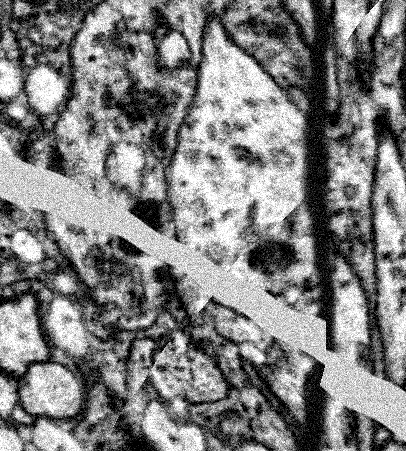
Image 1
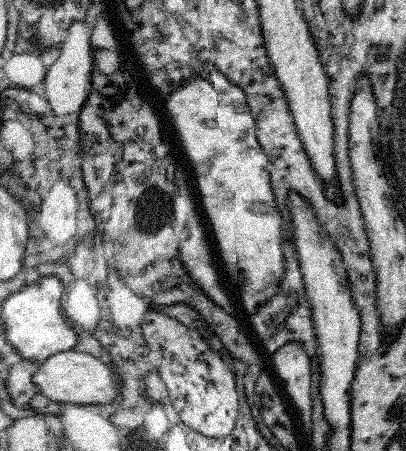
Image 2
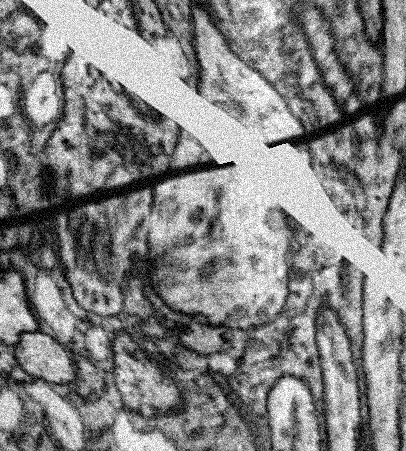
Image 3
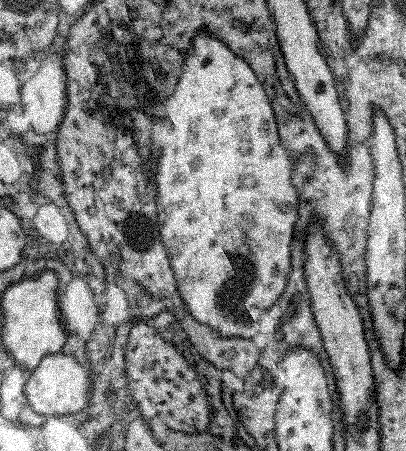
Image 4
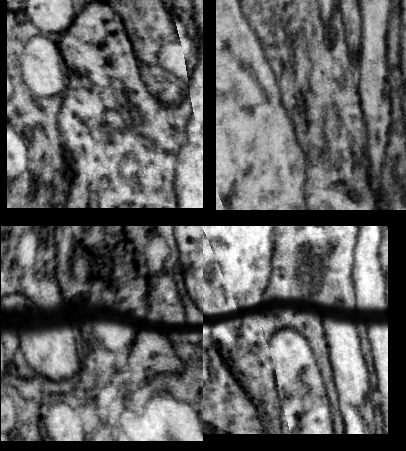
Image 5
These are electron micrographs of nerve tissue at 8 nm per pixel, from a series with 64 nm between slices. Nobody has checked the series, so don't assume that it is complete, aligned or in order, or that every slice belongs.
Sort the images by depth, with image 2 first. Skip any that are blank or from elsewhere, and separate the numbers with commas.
2, 4, 1, 3, 5

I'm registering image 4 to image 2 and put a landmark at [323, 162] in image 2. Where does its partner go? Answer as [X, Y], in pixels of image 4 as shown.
[344, 164]

